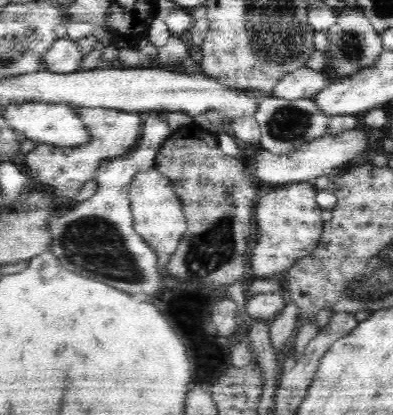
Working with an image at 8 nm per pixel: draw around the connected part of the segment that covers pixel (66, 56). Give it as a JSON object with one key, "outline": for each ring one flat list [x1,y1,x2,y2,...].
{"outline":[[67,37,59,38,43,57,44,70,57,74,80,71,83,57,76,42]]}

